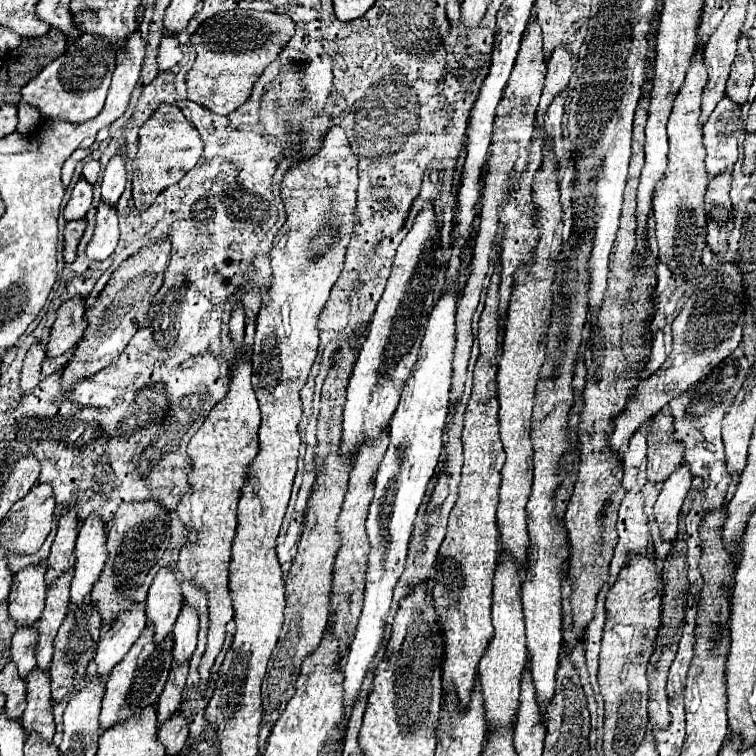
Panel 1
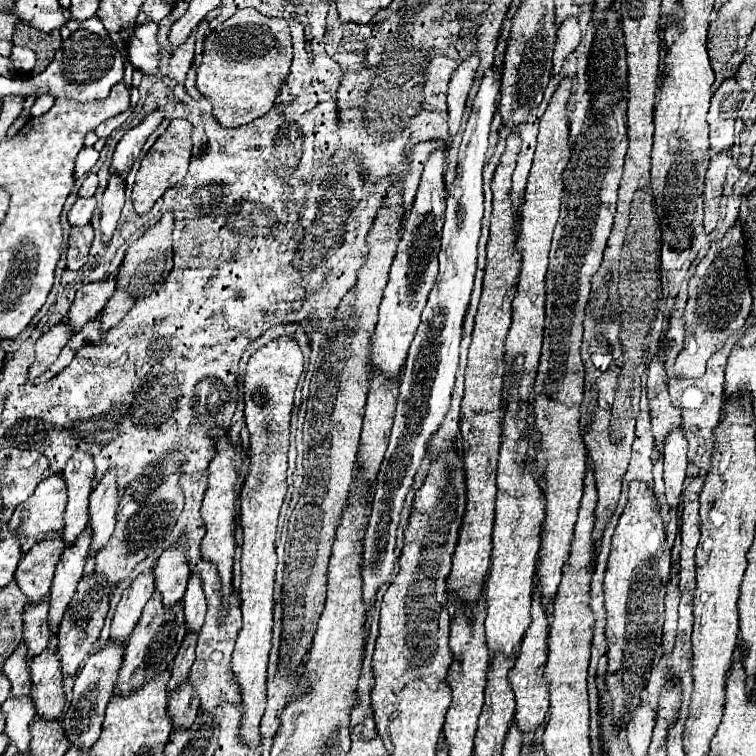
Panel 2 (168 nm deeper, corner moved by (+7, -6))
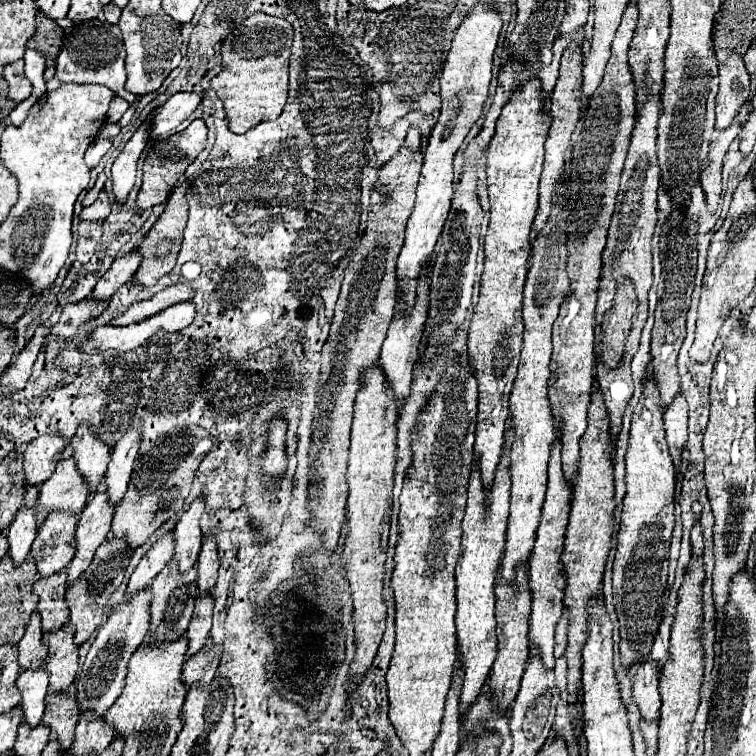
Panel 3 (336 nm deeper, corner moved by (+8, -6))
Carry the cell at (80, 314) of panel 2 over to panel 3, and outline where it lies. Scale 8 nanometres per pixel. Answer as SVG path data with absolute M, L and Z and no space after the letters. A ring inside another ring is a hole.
M137 249L117 257L113 261L111 269L99 279L97 287L93 289L93 299L107 299L107 297L111 297L119 287L123 287L135 275L139 265L141 265L141 253Z

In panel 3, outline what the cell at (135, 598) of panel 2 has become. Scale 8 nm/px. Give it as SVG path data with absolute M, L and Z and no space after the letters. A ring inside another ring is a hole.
M169 531L161 539L157 539L151 549L143 555L139 561L137 569L133 571L129 585L127 585L127 595L135 595L139 589L145 589L151 585L151 581L157 577L157 573L169 563L173 557L173 545L175 545L175 533Z

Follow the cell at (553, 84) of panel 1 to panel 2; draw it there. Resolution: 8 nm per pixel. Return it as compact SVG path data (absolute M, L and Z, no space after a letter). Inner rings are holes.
M566 19L558 27L556 43L554 43L554 71L552 71L554 75L560 73L564 59L578 47L580 37L582 37L582 33L580 33L580 27L578 27L576 19Z

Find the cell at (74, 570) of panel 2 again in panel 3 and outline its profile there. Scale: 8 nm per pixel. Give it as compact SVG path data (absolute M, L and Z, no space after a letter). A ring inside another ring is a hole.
M103 489L95 491L89 503L85 505L77 525L77 543L75 543L77 553L67 567L69 583L73 583L73 579L77 579L77 575L81 575L89 567L97 547L107 539L107 533L111 531L113 515L115 515L115 507L109 501L107 491Z

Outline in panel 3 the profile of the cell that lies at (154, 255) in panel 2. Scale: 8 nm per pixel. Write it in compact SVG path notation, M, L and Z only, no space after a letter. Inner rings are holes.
M183 181L179 187L173 189L173 193L171 193L171 197L169 197L169 201L165 205L165 211L159 215L157 223L147 233L145 241L139 245L139 251L143 253L143 261L141 261L141 267L137 269L133 279L137 283L141 283L143 287L153 287L157 283L157 279L171 273L175 263L177 263L177 255L179 255L181 241L183 241L183 229L187 225L187 199L185 199L187 187L189 187L189 183Z

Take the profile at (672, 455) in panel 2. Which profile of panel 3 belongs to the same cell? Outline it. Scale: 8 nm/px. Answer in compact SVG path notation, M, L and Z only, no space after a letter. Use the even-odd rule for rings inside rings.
M679 393L669 407L665 407L665 431L667 431L667 443L673 463L679 463L681 449L687 443L687 401L683 393Z

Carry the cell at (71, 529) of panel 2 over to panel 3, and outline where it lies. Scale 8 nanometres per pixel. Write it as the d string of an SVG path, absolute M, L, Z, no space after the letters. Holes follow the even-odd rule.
M81 425L77 429L75 437L71 439L71 445L73 445L73 457L77 459L81 473L89 481L91 493L95 493L95 489L107 469L107 463L111 457L111 447L105 441L101 441L99 437L95 437L87 425Z

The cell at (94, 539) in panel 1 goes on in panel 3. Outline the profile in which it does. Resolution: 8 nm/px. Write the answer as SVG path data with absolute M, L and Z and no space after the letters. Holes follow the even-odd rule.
M133 427L113 447L113 455L107 467L107 483L105 483L113 503L119 503L127 491L133 463L137 461L139 455L139 443L141 443L141 431L139 427Z

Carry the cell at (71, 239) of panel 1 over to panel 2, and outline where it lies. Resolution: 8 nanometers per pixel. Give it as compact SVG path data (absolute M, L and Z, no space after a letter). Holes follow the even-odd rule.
M92 225L70 229L68 251L66 251L66 267L68 269L80 269L88 261L88 249L90 249L92 239L94 239Z

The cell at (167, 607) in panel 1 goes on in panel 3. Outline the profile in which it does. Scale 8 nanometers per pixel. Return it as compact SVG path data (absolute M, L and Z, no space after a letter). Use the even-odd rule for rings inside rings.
M197 497L191 507L181 515L179 523L175 525L175 559L181 563L181 571L187 571L195 565L197 555L201 551L203 533L199 527L199 519L205 511L203 497Z

